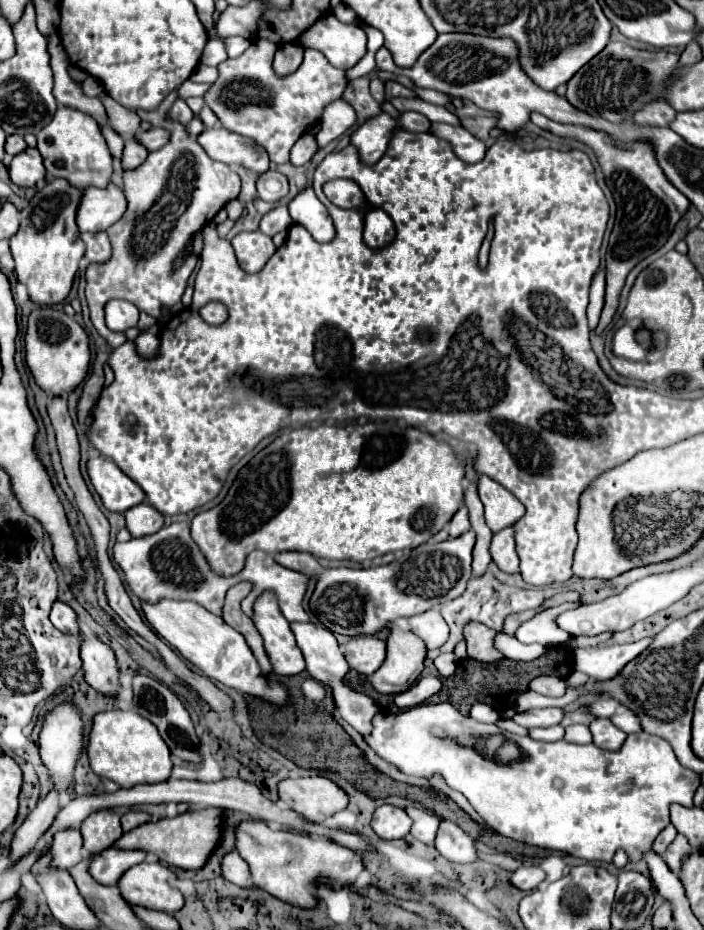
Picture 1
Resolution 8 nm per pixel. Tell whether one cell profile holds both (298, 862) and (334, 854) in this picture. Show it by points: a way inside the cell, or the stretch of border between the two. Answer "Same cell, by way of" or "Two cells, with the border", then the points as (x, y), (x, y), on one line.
Same cell, by way of (313, 853)

